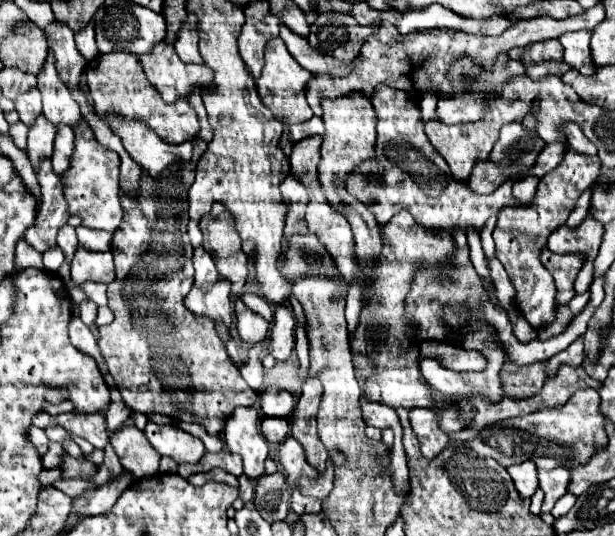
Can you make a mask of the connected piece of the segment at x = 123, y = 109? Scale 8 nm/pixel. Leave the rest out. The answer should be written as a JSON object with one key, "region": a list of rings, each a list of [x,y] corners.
{"region":[[[97,54],[97,58],[93,58],[93,62],[87,64],[87,86],[93,98],[93,106],[101,118],[103,112],[107,112],[107,108],[117,110],[125,118],[143,118],[169,144],[183,144],[199,132],[199,122],[189,102],[177,100],[173,104],[165,104],[163,98],[157,94],[157,88],[153,88],[153,84],[145,78],[145,72],[141,70],[133,54]]]}

